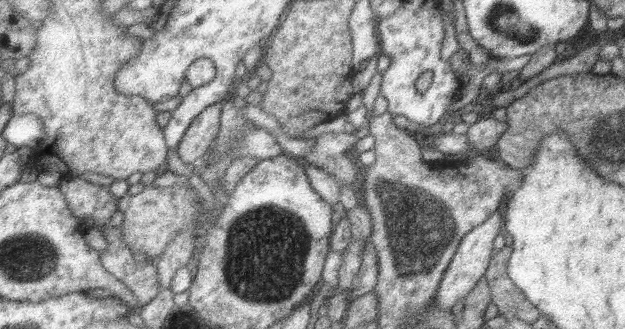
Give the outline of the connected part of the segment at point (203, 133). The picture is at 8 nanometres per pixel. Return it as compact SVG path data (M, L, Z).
M227 101L215 103L207 111L203 111L195 123L189 127L185 139L181 141L181 147L177 149L179 157L187 165L199 163L199 159L209 151L213 141L217 141L221 127L223 127L223 109Z

